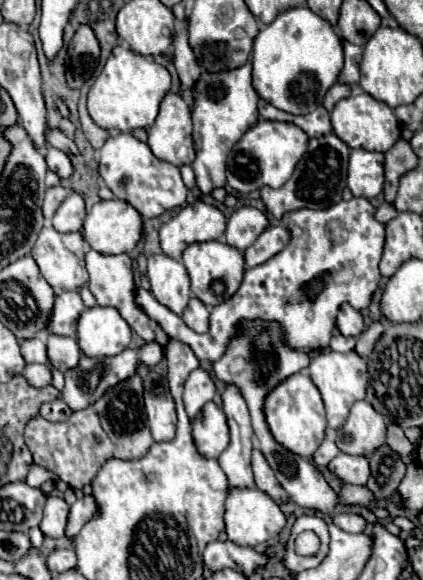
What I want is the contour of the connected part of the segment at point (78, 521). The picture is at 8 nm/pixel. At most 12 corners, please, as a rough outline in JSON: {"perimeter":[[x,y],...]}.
{"perimeter":[[81,496],[69,514],[67,536],[77,536],[99,512],[95,498]]}

